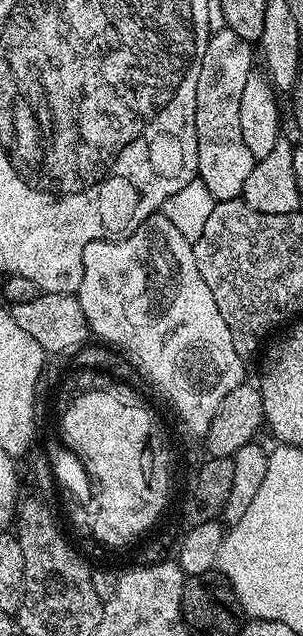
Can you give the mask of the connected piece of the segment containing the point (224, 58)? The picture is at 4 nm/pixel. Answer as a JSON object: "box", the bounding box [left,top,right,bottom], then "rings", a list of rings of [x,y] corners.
{"box":[197,29,256,201],"rings":[[[231,29],[214,30],[208,36],[205,55],[201,59],[201,75],[197,75],[197,177],[205,183],[205,187],[209,187],[209,195],[213,195],[216,201],[242,198],[245,179],[249,179],[249,171],[253,171],[256,163],[249,147],[245,147],[245,139],[241,139],[241,94],[245,92],[245,79],[249,79],[253,71],[251,49],[252,42],[241,39],[241,35],[233,35]]]}

